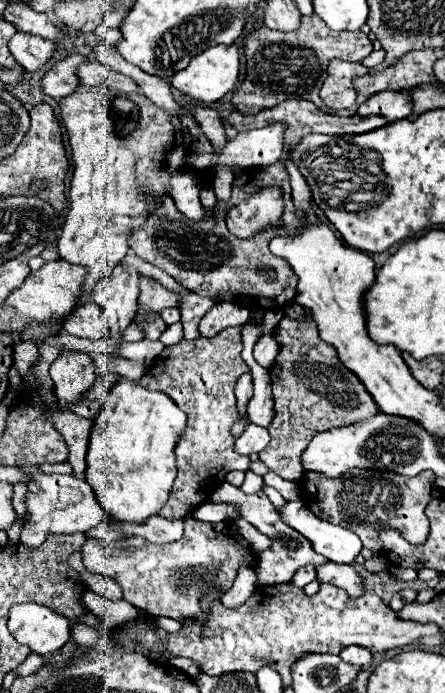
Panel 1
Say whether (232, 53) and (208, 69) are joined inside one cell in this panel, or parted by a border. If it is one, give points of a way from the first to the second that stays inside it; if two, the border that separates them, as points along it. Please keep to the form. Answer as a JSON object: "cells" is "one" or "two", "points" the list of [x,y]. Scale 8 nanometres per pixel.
{"cells":"one","points":[[213,72]]}

